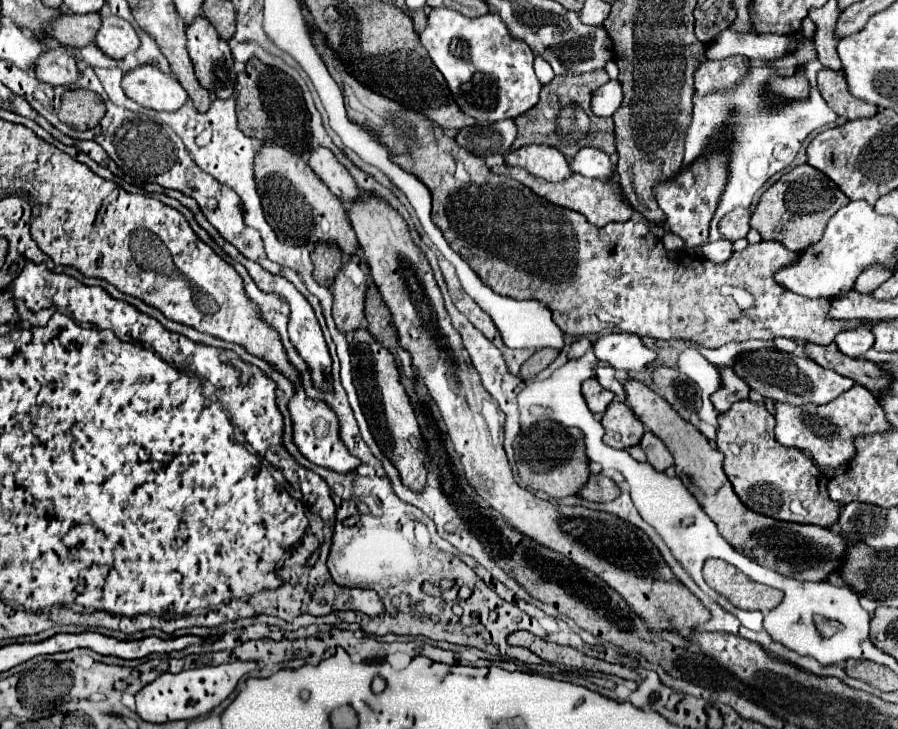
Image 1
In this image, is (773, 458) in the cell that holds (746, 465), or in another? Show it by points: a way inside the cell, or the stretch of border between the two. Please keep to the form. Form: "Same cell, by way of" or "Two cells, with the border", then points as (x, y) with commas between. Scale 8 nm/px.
Same cell, by way of (759, 464)

